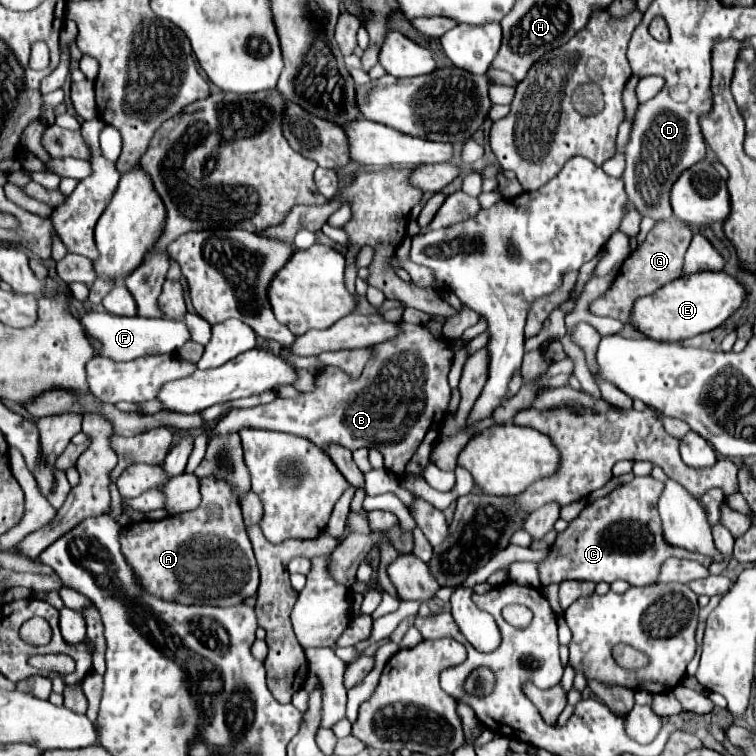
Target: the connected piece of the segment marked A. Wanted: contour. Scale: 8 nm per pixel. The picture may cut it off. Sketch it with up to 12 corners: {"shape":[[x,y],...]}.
{"shape":[[228,481],[122,527],[154,597],[238,605],[258,567]]}

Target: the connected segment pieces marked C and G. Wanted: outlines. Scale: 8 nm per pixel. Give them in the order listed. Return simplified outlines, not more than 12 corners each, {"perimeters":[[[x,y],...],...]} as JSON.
{"perimeters":[[[634,477],[592,501],[548,557],[542,585],[638,587],[668,557],[706,555],[664,539],[664,483]],[[676,217],[652,227],[622,263],[594,315],[628,321],[638,297],[682,275],[692,231]]]}

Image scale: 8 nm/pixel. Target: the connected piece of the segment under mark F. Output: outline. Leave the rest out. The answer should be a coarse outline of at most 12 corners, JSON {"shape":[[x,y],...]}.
{"shape":[[80,317],[112,361],[176,353],[190,341],[182,321]]}

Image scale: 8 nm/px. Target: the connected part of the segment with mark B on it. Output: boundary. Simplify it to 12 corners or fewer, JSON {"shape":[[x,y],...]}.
{"shape":[[400,321],[358,379],[234,409],[320,449],[372,447],[422,475],[450,403],[448,339]]}

